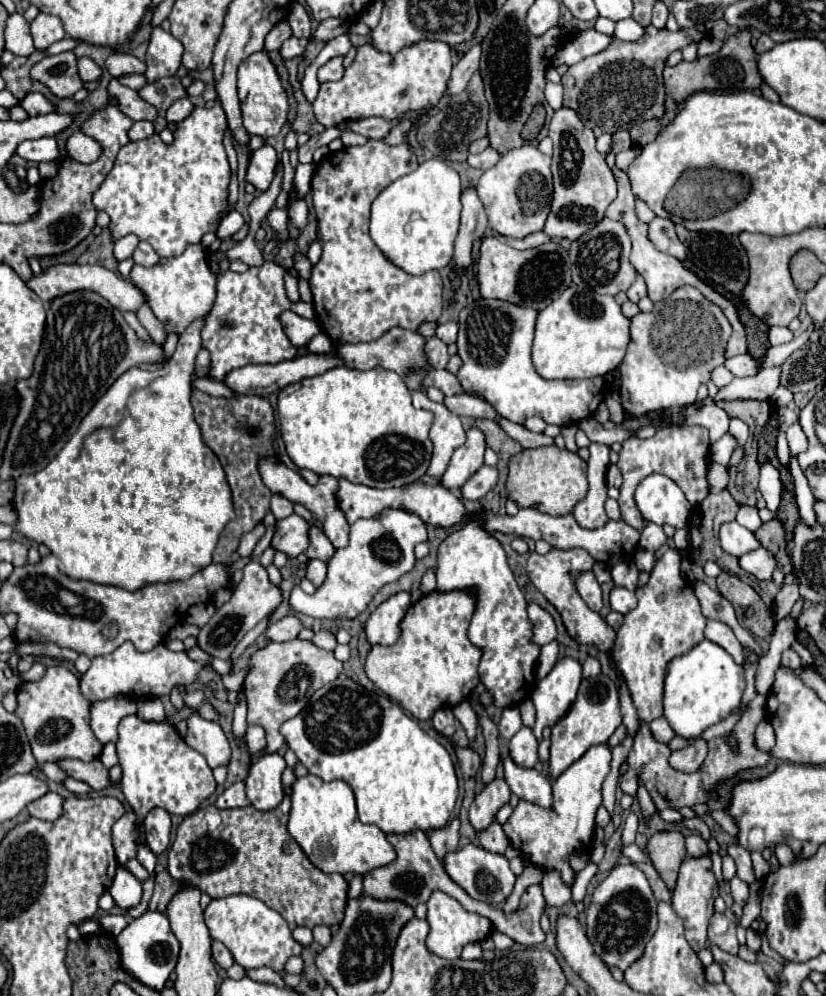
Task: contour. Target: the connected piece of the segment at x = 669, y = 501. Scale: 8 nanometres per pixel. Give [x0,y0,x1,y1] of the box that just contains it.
[635,473,691,529]

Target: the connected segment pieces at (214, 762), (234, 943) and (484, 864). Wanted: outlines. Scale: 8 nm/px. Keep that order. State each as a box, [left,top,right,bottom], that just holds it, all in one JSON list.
[[185,713,231,769],[205,895,303,973],[443,845,515,905]]

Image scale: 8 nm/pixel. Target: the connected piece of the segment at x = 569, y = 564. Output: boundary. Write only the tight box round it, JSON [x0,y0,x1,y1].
[527,549,615,653]

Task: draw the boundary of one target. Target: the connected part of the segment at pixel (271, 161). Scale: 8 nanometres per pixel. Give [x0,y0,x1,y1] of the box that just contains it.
[245,145,278,191]

